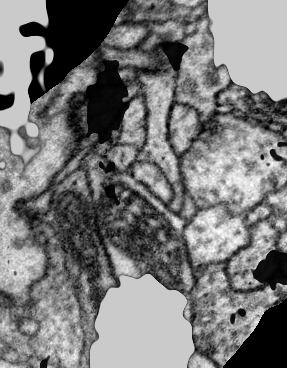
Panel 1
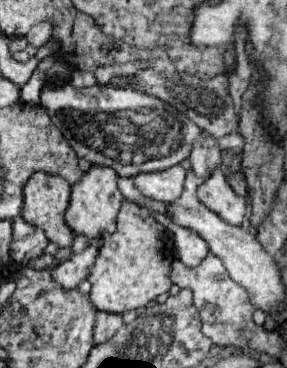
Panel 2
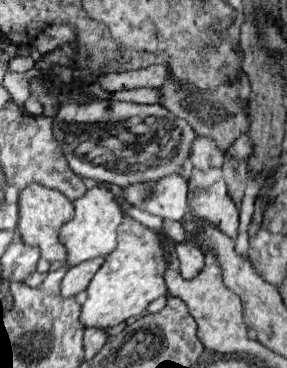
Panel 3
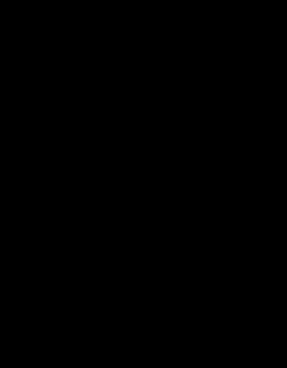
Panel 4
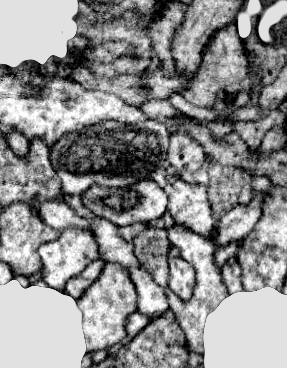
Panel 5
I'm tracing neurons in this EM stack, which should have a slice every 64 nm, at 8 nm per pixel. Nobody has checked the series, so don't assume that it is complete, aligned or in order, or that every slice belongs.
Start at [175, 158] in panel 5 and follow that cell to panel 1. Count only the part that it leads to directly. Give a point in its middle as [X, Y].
[121, 155]

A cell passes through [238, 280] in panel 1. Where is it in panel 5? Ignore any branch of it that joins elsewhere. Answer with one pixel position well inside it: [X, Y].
[22, 230]

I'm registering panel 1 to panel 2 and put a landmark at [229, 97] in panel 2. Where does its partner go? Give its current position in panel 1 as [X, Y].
[51, 196]

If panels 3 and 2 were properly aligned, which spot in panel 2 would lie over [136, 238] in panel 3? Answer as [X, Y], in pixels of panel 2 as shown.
[134, 225]

